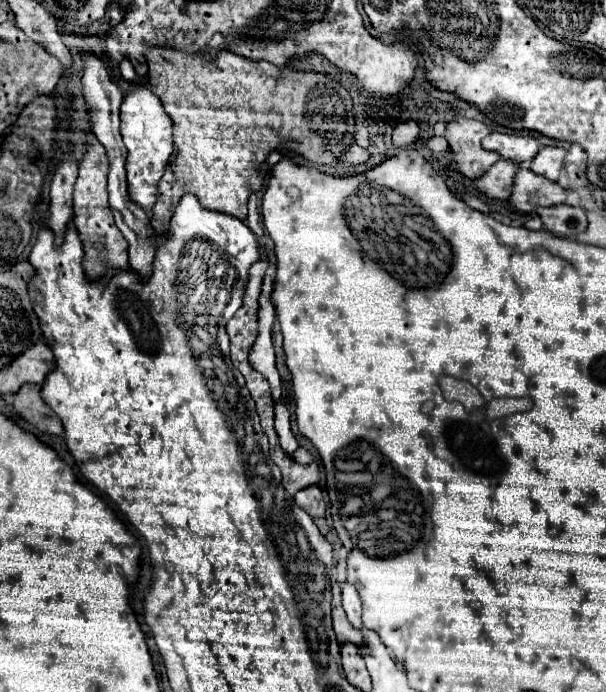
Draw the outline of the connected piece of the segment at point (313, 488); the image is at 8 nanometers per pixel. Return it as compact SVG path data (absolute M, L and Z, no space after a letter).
M309 485L307 489L301 489L301 491L295 495L295 503L297 503L299 507L303 507L313 519L323 517L325 511L327 511L323 493L321 493L321 489L319 489L317 485Z

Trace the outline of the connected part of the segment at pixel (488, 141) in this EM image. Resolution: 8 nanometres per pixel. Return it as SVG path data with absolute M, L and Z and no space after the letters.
M491 133L483 139L483 147L489 151L497 151L501 157L517 161L517 163L529 163L537 151L539 151L539 141L533 135L527 133Z

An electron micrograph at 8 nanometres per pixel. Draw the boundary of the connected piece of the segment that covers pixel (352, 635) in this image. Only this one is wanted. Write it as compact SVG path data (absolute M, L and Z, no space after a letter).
M333 581L333 629L335 629L335 635L337 635L339 643L351 641L355 645L363 645L361 631L351 627L351 623L347 621L347 615L343 613L343 607L341 607L341 585L337 581Z

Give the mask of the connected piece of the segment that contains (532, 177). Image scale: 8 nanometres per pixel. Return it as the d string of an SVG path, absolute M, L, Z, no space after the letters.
M519 169L515 175L511 205L521 213L531 213L535 207L551 207L565 203L567 189L563 189L555 181L547 181L545 177L539 177L537 173L531 173L531 169Z

